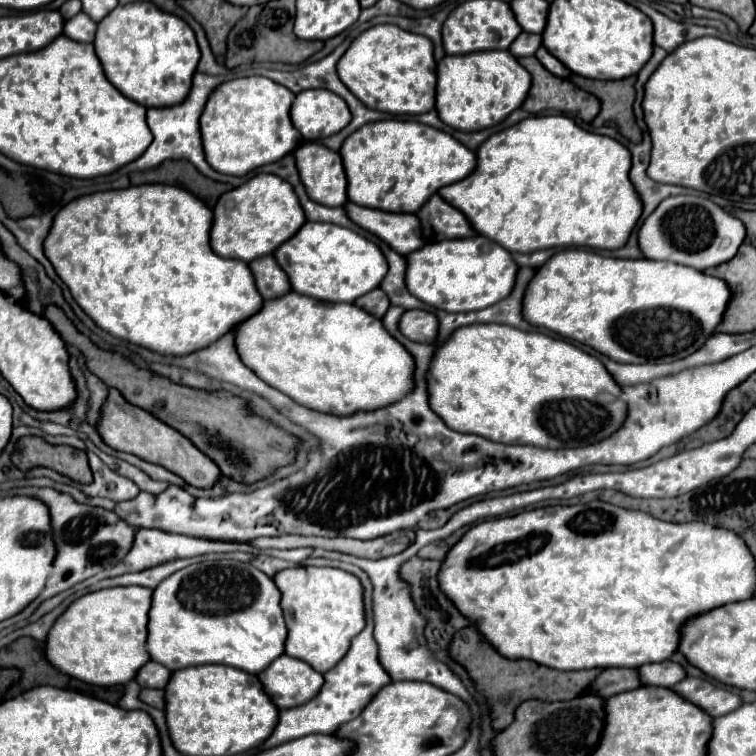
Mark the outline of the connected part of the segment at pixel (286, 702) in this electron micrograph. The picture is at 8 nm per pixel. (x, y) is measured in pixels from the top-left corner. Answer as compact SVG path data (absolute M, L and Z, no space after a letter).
M289 655L277 657L273 665L263 669L257 677L263 685L263 691L279 709L307 703L319 693L323 685L321 673Z

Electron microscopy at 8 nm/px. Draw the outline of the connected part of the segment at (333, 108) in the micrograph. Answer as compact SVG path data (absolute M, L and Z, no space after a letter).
M309 89L295 95L291 105L291 121L307 141L321 141L341 131L351 113L347 103L333 91Z

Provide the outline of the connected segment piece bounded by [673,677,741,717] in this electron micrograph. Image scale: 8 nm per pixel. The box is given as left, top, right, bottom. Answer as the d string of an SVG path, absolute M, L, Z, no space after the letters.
M697 677L681 679L677 685L673 685L673 691L677 695L685 697L689 703L703 709L705 713L709 713L711 717L725 715L725 713L729 713L729 711L733 711L741 705L739 695L735 695L727 689L715 687L709 681L703 681L703 679L697 679Z

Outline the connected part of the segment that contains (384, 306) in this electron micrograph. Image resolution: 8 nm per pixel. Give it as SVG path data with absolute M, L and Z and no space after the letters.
M373 289L373 291L369 291L367 295L361 295L359 299L357 299L357 307L361 307L361 309L367 309L367 313L371 313L373 317L383 317L385 315L385 311L389 309L389 299L385 297L385 293L381 293L381 289Z

